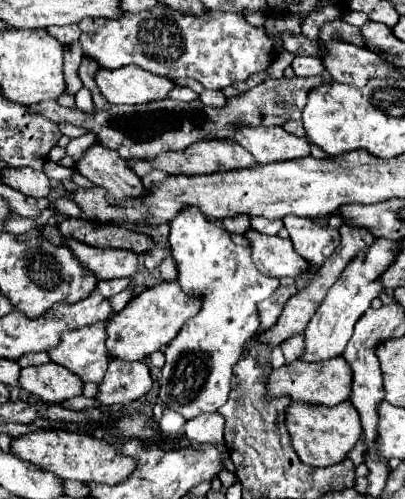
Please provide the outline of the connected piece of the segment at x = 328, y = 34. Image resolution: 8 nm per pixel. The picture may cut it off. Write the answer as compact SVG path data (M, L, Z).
M334 20L334 22L328 22L326 26L322 26L320 40L322 42L356 42L360 48L366 46L366 44L362 44L360 28L350 26L344 20Z

